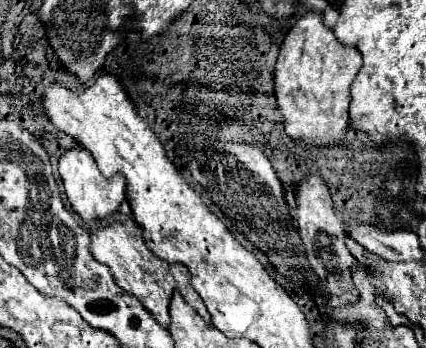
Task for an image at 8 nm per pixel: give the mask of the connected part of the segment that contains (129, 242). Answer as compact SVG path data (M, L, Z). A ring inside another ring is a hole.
M134 220L114 222L112 226L96 230L96 234L92 236L92 254L100 264L106 264L110 268L116 284L120 284L132 296L136 296L140 300L140 304L156 318L156 322L160 326L168 328L168 324L170 324L168 304L172 300L174 290L178 290L184 296L184 302L194 306L198 310L198 314L204 318L204 322L208 326L212 326L212 320L210 320L210 314L208 314L204 302L198 298L196 290L190 284L188 268L180 266L180 264L170 264L170 262L166 264L164 260L156 258L156 254L152 254L152 250L148 250L148 246L142 238L142 232Z

